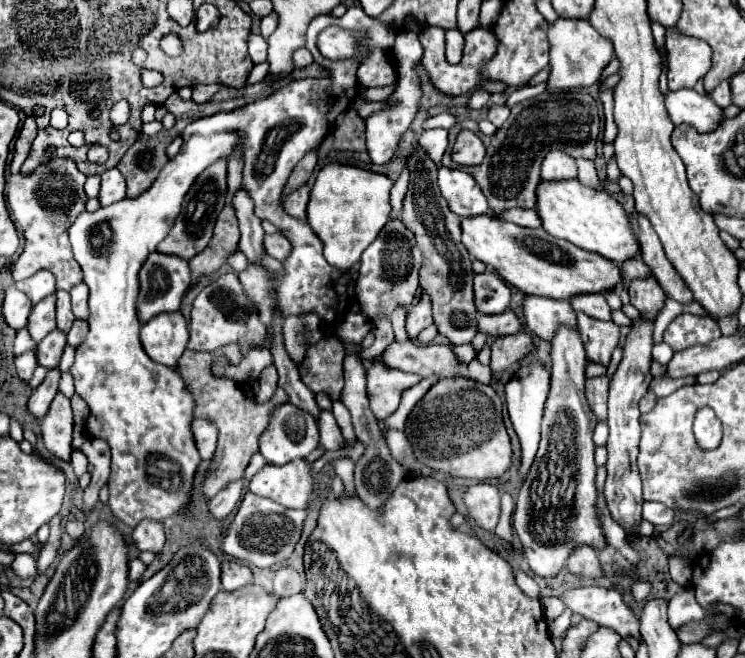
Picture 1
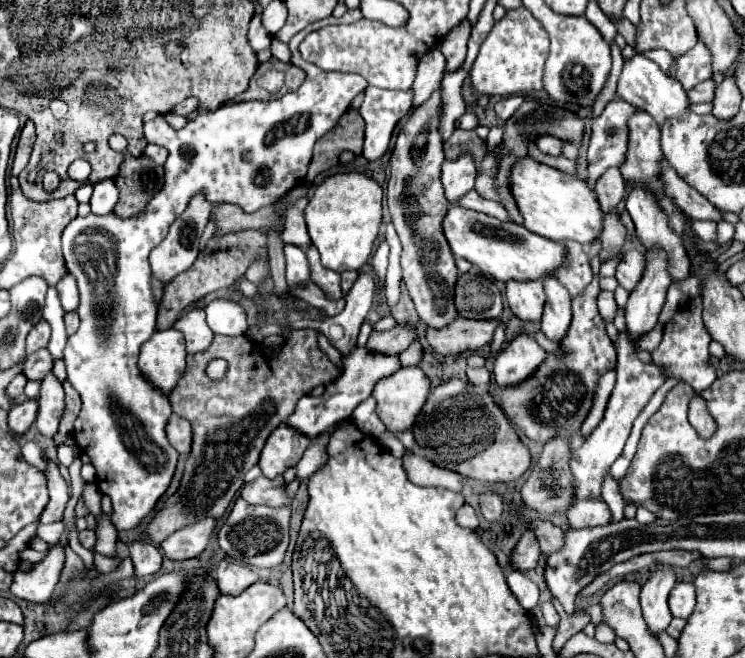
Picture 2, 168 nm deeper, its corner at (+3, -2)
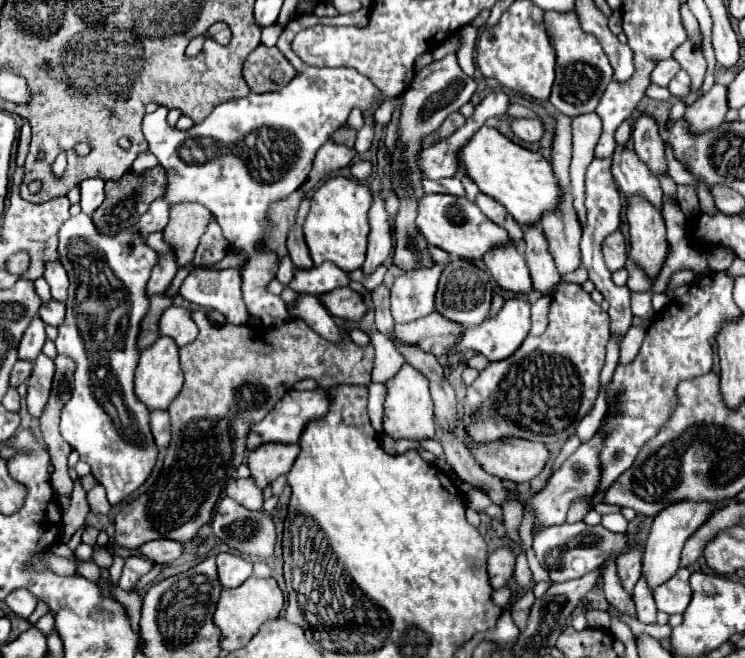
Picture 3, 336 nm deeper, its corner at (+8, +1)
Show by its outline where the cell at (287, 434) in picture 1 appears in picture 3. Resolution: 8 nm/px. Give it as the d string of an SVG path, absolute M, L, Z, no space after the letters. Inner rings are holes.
M265 443L265 447L257 447L247 455L247 467L257 487L265 489L279 475L285 475L293 461L299 455L299 445L283 445L283 443Z

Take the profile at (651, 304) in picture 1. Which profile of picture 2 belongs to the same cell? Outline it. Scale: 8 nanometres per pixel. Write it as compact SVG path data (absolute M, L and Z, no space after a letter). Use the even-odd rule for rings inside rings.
M626 252L622 262L618 264L618 272L616 272L616 280L622 288L626 288L628 292L634 290L634 286L642 280L646 270L646 256L642 252Z

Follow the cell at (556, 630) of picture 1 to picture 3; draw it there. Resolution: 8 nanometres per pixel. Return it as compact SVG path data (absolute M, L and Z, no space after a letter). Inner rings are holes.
M563 523L557 527L549 527L533 537L533 551L541 563L541 567L549 573L553 583L563 583L571 579L579 579L589 571L601 567L601 563L611 555L621 555L627 547L627 535L617 535L607 531L603 525L589 527L581 523Z

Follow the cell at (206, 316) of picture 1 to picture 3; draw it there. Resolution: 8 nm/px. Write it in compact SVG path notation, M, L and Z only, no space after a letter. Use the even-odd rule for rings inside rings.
M167 307L159 321L159 337L171 337L177 347L191 343L197 337L197 325L191 319L191 311L185 307Z

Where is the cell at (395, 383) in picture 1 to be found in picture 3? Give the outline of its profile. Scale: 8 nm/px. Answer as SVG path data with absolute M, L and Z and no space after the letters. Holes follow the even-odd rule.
M403 363L403 367L387 381L387 399L385 399L385 415L383 415L383 433L391 439L409 439L423 441L435 437L435 417L433 417L433 401L429 395L429 381L421 383L421 373Z

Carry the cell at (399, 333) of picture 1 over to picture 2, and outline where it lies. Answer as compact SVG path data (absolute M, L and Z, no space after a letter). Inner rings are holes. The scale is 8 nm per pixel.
M392 224L386 228L386 240L390 244L390 264L388 264L388 276L386 276L386 298L390 306L396 306L400 300L400 284L402 284L402 270L400 270L400 240L396 236L396 230Z

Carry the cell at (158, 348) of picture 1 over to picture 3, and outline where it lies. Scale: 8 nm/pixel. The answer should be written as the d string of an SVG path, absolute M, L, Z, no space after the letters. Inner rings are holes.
M157 339L153 347L145 349L139 357L137 369L135 369L135 395L141 403L147 405L149 411L155 409L169 409L171 401L179 395L183 387L183 371L179 367L179 349L171 339Z

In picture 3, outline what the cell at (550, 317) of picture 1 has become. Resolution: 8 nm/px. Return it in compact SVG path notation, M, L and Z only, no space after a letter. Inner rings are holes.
M497 245L483 257L487 269L495 277L495 281L515 295L525 295L533 289L529 269L525 265L523 255L515 245Z

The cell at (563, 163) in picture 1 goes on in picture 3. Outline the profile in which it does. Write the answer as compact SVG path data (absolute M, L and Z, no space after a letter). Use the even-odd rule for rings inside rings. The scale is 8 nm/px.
M511 117L507 119L511 131L523 139L523 141L539 141L543 137L543 127L539 123L539 119L529 119L529 117Z

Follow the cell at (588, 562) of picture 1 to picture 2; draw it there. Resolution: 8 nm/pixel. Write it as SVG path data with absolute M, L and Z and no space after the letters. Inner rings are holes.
M534 520L528 526L536 530L536 536L540 540L540 548L544 554L554 554L564 546L564 532L558 526L554 526L550 520Z

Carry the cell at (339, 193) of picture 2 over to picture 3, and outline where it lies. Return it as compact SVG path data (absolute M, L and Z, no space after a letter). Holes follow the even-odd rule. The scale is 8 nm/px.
M333 177L315 191L311 199L311 211L303 225L305 241L309 245L315 265L331 261L343 271L361 269L367 251L369 203L371 203L371 189L347 177Z

